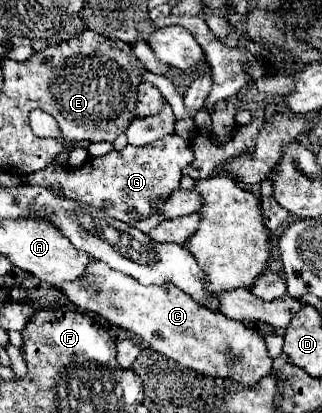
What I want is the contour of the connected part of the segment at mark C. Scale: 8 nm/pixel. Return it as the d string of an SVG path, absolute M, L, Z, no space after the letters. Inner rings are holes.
M91 261L83 273L83 283L63 283L61 291L75 307L93 311L105 317L111 325L133 331L157 353L163 353L183 367L195 369L203 375L231 377L245 387L255 387L261 377L271 373L273 359L267 355L263 337L257 331L223 317L219 311L201 307L177 287L145 287L137 279L113 271L101 261ZM229 347L231 359L237 361L227 361Z

